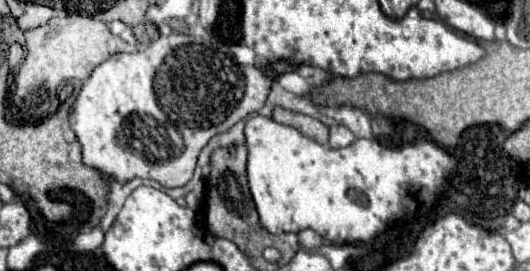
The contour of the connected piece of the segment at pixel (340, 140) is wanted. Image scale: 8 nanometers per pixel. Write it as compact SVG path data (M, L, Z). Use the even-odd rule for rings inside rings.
M330 126L330 146L332 148L344 148L350 146L356 140L356 136L346 126Z

